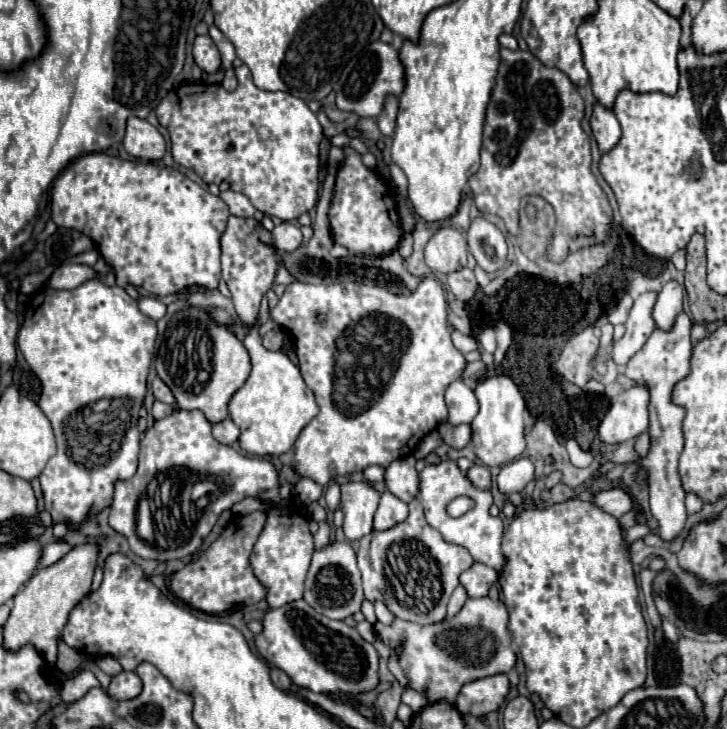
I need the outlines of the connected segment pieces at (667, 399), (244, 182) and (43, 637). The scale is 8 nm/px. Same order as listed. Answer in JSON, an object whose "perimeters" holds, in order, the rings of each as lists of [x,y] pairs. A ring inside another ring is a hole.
{"perimeters":[[[[680,313],[676,317],[676,325],[672,329],[654,329],[646,345],[628,361],[626,365],[626,377],[630,377],[634,383],[644,385],[650,393],[650,451],[646,457],[636,459],[634,463],[648,473],[648,485],[650,485],[650,511],[658,519],[658,535],[664,541],[672,541],[676,535],[682,533],[686,525],[686,507],[684,507],[684,489],[678,473],[678,459],[684,449],[684,433],[682,433],[682,421],[684,421],[684,407],[674,405],[672,401],[672,389],[676,387],[676,381],[682,381],[690,373],[690,331],[692,321],[686,313]]],[[[246,65],[236,69],[236,77],[236,91],[226,91],[222,85],[186,83],[160,101],[156,117],[170,133],[172,157],[206,183],[220,185],[228,181],[234,191],[246,195],[266,215],[282,221],[296,219],[308,213],[318,201],[318,145],[324,139],[322,125],[298,97],[284,91],[258,89]]],[[[76,545],[68,555],[50,567],[40,567],[30,581],[16,593],[10,617],[4,625],[4,649],[10,653],[32,645],[46,663],[54,663],[58,655],[58,639],[68,621],[70,611],[90,593],[90,583],[96,567],[96,545]]]]}

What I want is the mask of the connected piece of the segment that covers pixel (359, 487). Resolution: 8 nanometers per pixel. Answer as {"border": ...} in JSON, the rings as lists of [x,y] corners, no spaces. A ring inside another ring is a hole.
{"border":[[[348,481],[342,485],[344,534],[350,541],[372,533],[374,511],[378,509],[380,493],[368,481]]]}

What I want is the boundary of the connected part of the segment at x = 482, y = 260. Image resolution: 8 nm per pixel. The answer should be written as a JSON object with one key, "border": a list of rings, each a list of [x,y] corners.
{"border":[[[482,217],[474,219],[468,229],[468,251],[486,273],[500,271],[508,265],[508,245],[504,235],[494,223]]]}

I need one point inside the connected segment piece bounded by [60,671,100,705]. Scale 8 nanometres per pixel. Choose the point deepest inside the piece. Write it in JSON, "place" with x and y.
{"place":[73,688]}

